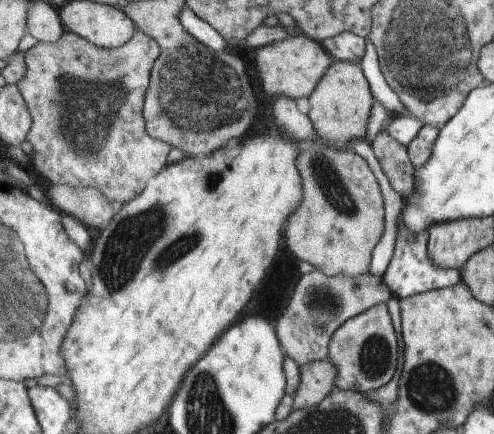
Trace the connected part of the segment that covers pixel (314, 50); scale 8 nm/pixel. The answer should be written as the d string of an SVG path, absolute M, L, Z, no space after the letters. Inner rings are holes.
M308 35L291 36L282 42L265 46L257 51L256 68L265 97L289 96L296 100L310 97L328 73L335 59L321 43Z

